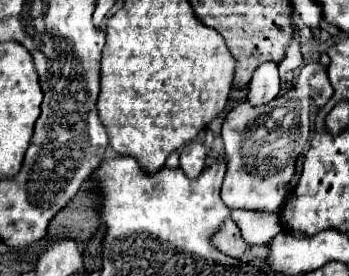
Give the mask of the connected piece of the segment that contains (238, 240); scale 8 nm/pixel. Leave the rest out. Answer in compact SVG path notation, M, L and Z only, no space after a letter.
M227 219L223 223L223 227L213 237L213 243L217 245L219 251L223 251L225 255L231 255L231 257L241 257L249 249L249 243L241 237L241 231L233 219Z

